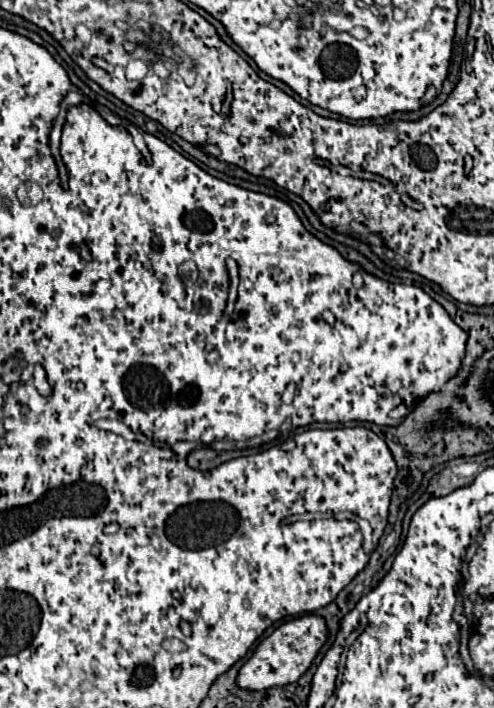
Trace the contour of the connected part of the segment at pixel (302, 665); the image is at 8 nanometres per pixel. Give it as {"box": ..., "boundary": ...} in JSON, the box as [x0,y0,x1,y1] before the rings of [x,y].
{"box":[237,615,327,691],"boundary":[[[301,615],[297,619],[281,623],[269,637],[265,637],[255,653],[245,661],[237,675],[237,687],[243,691],[265,691],[271,687],[283,687],[295,683],[313,663],[315,655],[327,641],[327,627],[319,615]]]}

